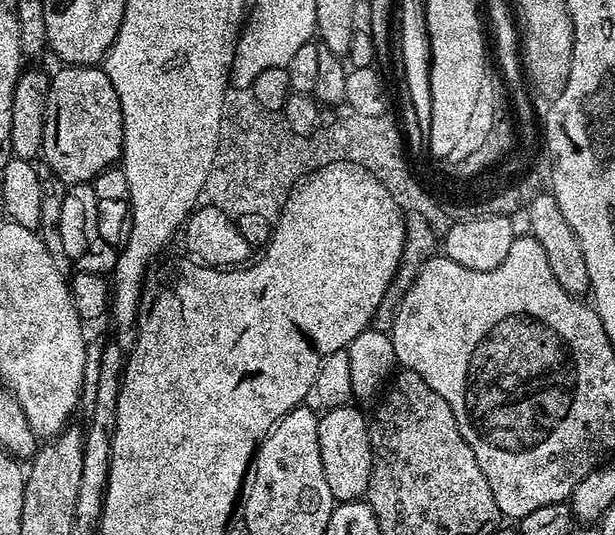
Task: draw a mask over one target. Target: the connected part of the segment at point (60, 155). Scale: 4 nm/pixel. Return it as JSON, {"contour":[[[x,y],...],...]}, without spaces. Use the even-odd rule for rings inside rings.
{"contour":[[[63,66],[61,70],[52,73],[48,91],[48,106],[46,107],[45,115],[45,135],[44,148],[42,152],[43,159],[46,162],[47,168],[51,169],[57,177],[63,179],[68,185],[83,185],[96,180],[96,177],[102,171],[113,168],[121,160],[124,152],[124,128],[122,127],[122,107],[118,103],[118,91],[114,91],[114,83],[110,83],[110,79],[99,66]]]}

